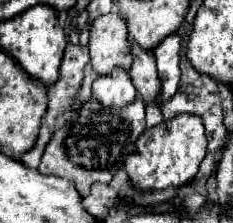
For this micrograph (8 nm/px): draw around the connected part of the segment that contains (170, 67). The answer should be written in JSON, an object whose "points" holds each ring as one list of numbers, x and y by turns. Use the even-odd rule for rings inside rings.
{"points":[[170,34,154,50,154,58,156,58,156,64,158,64,158,74,160,74,160,80,162,80,162,92,158,96,158,104,170,100,178,90,180,48,182,48,182,38,178,34]]}

